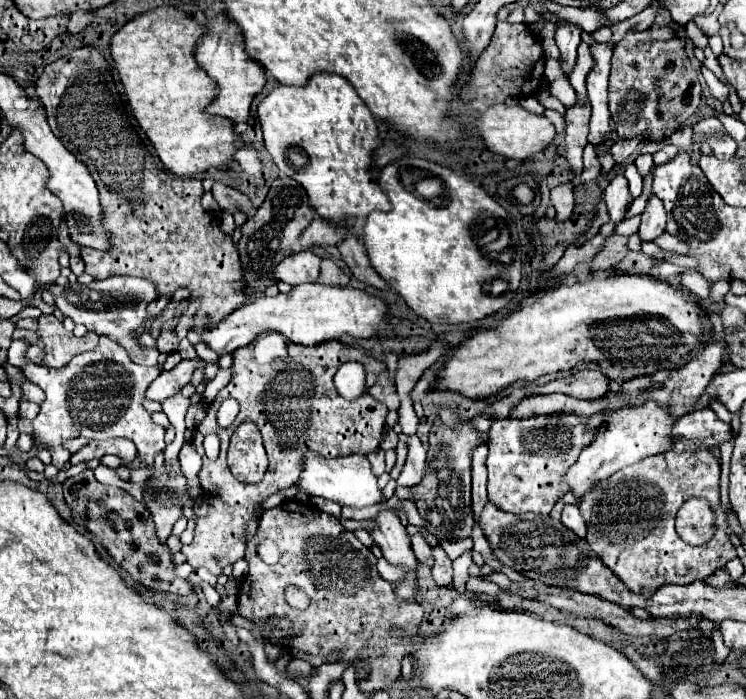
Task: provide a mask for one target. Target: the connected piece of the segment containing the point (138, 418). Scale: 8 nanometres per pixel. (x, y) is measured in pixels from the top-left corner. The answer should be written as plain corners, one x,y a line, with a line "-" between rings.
99,336
97,348
75,356
65,368
59,368
59,370
57,368
49,368
49,366
37,366
35,362
27,360
25,358
27,348
29,348
29,344
25,340
13,340
11,346
9,346
9,364
19,366
29,382
33,382
41,390
45,390
47,398
41,404
39,414
33,418
33,434
31,434
31,438
33,438
35,444
47,446
47,450
49,450
49,454
53,458
53,466
57,466
61,470
63,464
71,456
69,450
63,448
63,442
71,440
71,438
81,438
83,436
83,438
97,438
97,440
127,438
127,440
135,442
137,454
139,454
139,460
143,462
143,466
145,468
153,468
155,456
165,448
165,442
163,442
165,428
161,428
159,424
155,424
151,420
151,414
141,406
141,400
143,400
145,390
149,388
149,384
161,374
161,368
157,368
157,366
151,368
151,366
135,364
129,358
129,352
119,342
111,340
109,336

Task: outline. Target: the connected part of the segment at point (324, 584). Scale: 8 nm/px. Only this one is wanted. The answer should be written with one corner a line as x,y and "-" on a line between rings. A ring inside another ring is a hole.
285,500
277,508
261,512
257,534
247,542
247,562
249,574
241,584
237,614
251,620
261,636
275,630
289,634
285,642
293,650
321,658
339,652
337,662
357,668
363,664
359,656
365,654
371,636
383,636
391,626
401,626
409,632
419,630
423,618
421,604
395,600
391,582
385,582
377,572
377,558
373,552
363,546
353,532
343,530
333,516
309,504
-
263,540
273,540
279,546
281,556
277,564
265,564
259,558
257,546
-
287,586
305,592
311,600
309,608
291,608
285,602
-
279,620
291,622
291,628
273,626
273,622

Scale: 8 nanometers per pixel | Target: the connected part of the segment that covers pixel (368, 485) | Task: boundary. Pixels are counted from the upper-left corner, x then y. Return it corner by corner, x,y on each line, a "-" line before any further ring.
315,452
309,454
305,472
299,478
299,486
309,490
311,496
321,496
327,500
337,502
339,506
349,506
349,508
363,508
371,504
381,504
387,498
383,496
383,490
377,484
377,476
371,472
371,466
365,456
345,456
345,458
323,458
315,456

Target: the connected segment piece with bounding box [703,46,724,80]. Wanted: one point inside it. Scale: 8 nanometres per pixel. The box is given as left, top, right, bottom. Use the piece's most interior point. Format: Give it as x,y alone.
711,62

